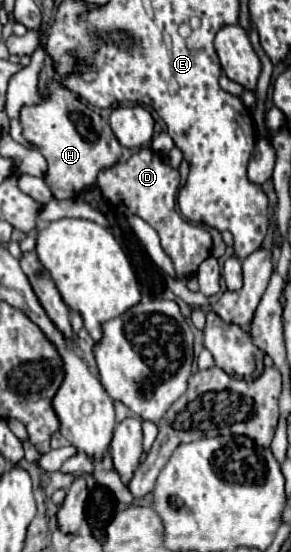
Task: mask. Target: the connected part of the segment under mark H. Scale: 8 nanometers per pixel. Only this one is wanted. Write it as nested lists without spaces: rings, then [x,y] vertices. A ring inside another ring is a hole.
[[[56,77],[56,83],[50,83],[50,95],[40,105],[24,107],[20,111],[20,123],[24,137],[32,141],[48,161],[44,181],[54,199],[72,199],[82,189],[92,187],[96,175],[102,169],[112,167],[122,155],[122,147],[108,121],[80,103],[76,95],[60,83],[60,77]]]

